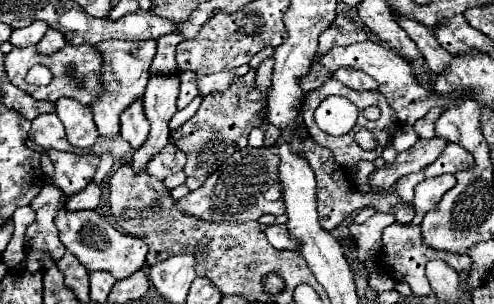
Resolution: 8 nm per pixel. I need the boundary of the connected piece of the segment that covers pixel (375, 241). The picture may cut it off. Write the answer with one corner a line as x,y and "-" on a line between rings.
375,212
365,224
349,224
349,232
351,232
351,238
355,240
355,248
359,252
359,260
367,260
371,256
375,256
379,250
381,250
381,234
383,234
383,228
393,224
395,218
393,216
387,216
387,214
381,214
381,212

